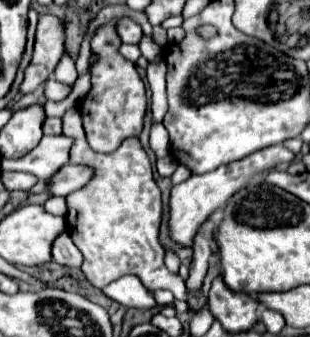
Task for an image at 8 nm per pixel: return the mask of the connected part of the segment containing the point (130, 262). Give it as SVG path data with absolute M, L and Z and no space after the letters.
M77 108L63 115L63 135L73 137L71 163L83 163L93 169L93 179L79 191L65 197L67 201L67 229L73 243L83 253L81 269L91 277L89 281L103 289L123 275L137 275L141 283L151 289L169 289L177 301L189 301L189 289L179 275L167 271L163 263L163 247L157 241L161 225L161 191L153 179L151 163L137 137L129 137L121 147L109 155L95 153L89 146Z

